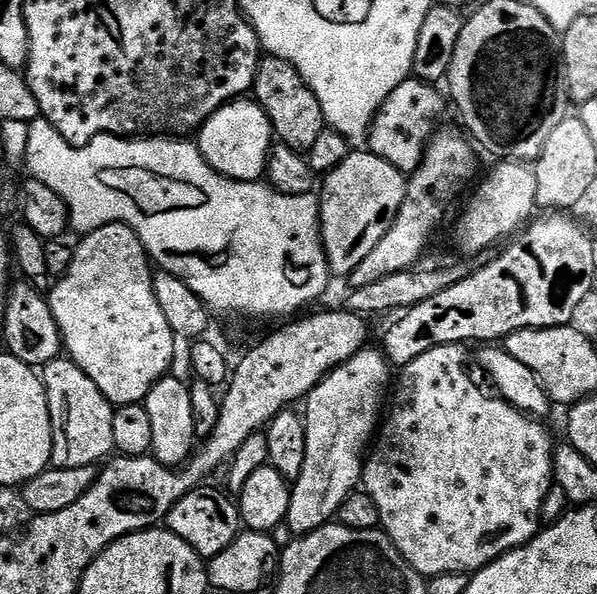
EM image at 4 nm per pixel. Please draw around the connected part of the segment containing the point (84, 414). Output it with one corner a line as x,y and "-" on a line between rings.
67,356
45,364
42,377
52,421
52,466
82,468
103,463
114,450
114,407
108,397

